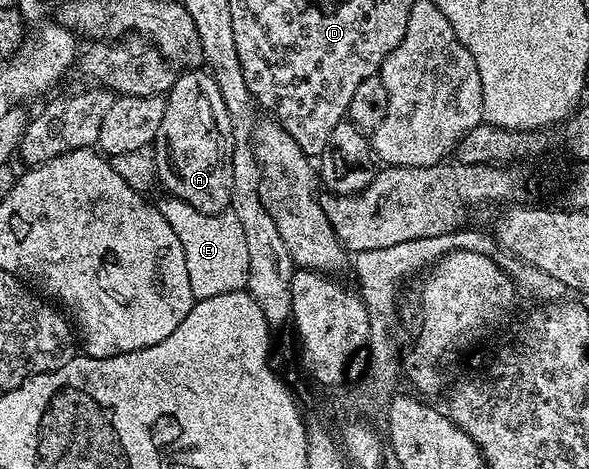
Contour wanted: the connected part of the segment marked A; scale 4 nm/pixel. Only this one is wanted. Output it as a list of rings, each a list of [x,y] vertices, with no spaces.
[[[194,67],[189,71],[179,72],[173,87],[165,94],[164,120],[160,123],[160,131],[156,131],[152,146],[154,167],[157,180],[166,188],[164,190],[169,196],[191,204],[196,211],[222,213],[230,209],[232,195],[232,123],[228,119],[228,107],[224,107],[224,99],[220,87],[214,81],[213,73],[201,73],[200,70],[201,68]]]

